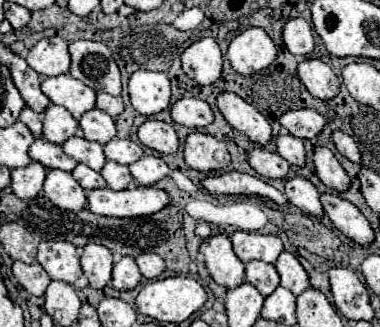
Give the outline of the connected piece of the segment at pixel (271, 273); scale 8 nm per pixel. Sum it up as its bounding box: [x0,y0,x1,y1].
[245,260,279,296]

